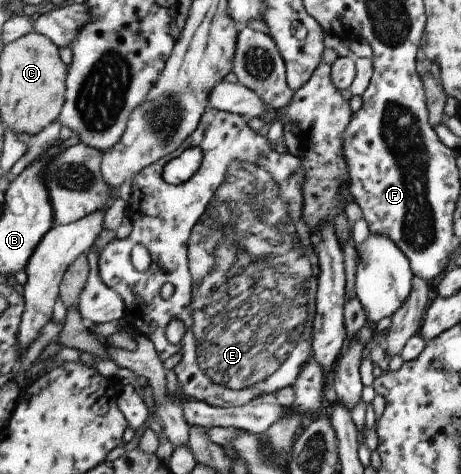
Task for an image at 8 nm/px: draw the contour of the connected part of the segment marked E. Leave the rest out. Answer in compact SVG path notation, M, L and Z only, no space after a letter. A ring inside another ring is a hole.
M210 105L206 109L206 113L203 114L202 122L199 124L198 130L194 134L187 138L181 148L170 153L167 157L161 158L145 170L140 171L137 175L134 175L132 182L132 194L131 197L131 213L138 213L133 215L131 220L132 231L124 239L113 240L100 255L100 274L103 281L119 293L124 298L127 309L125 318L131 323L131 329L135 331L137 335L143 334L149 336L156 345L161 359L169 359L171 355L175 353L182 353L180 362L173 368L174 373L177 375L177 380L180 383L180 387L183 393L189 398L194 398L212 406L220 408L232 408L241 407L251 403L255 397L259 395L265 395L266 393L277 393L283 388L294 386L299 379L299 374L304 365L307 364L314 355L314 321L317 309L318 298L318 285L320 282L320 257L316 248L316 235L313 235L310 225L304 218L304 185L307 179L307 172L303 165L302 159L299 156L292 155L289 152L277 153L275 149L271 149L269 145L269 139L265 135L261 135L256 131L253 131L249 125L247 125L248 118L234 113L224 112ZM197 146L203 151L203 161L199 171L186 181L179 185L170 184L163 175L165 166L173 159L178 158L187 148ZM195 227L195 235L191 239L191 267L189 267L189 253L187 253L187 245L189 245L189 237L191 237L191 231ZM225 237L231 237L233 239L233 246L228 248L219 247L217 245L223 245ZM135 245L143 245L150 254L151 264L144 271L139 272L133 263L131 263L131 251ZM227 271L227 279L221 278ZM173 319L179 319L185 323L186 332L178 345L169 343L167 335L165 335L165 326L169 321Z

